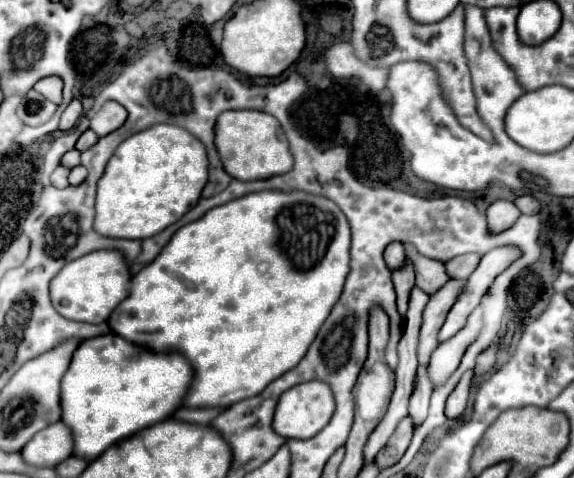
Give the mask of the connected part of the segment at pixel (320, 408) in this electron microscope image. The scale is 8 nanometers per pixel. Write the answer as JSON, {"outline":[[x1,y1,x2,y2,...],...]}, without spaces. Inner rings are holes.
{"outline":[[310,380,286,390,280,396,274,414,274,430,284,438,300,438,300,440,312,438,330,422,334,410,336,410,336,400,332,388,322,380]]}

